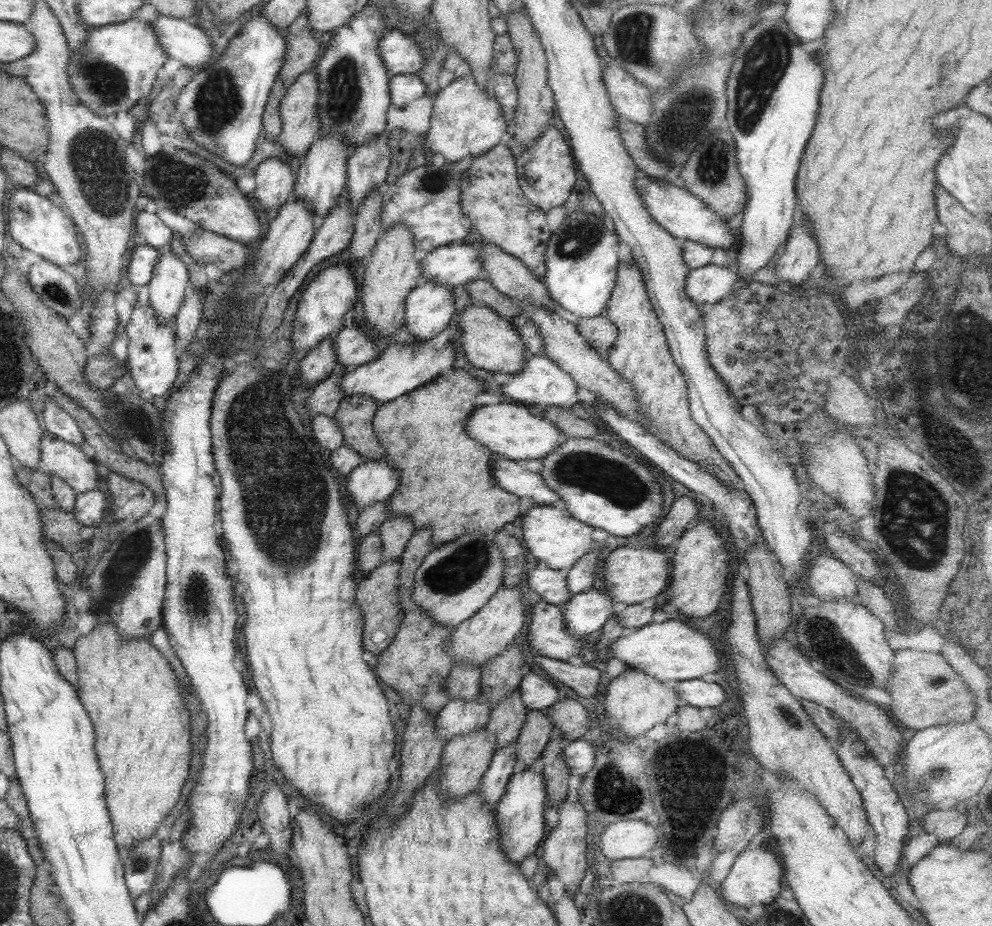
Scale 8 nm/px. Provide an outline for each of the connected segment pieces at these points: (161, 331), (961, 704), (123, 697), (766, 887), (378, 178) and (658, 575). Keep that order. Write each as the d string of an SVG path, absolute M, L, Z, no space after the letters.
M148 307L133 308L129 321L122 330L127 336L127 358L123 366L129 370L129 378L133 380L135 392L146 395L148 398L167 394L167 390L173 386L178 364L173 322L159 324Z
M901 649L894 651L891 662L891 676L887 678L885 691L890 695L891 704L886 705L889 717L900 726L906 734L939 724L971 721L975 705L973 696L969 693L969 687L961 681L959 675L953 670L947 669L947 661L941 653L918 651L915 649Z
M111 621L97 623L86 635L79 635L72 648L77 673L77 698L92 722L94 752L103 774L107 805L117 852L129 851L137 841L155 834L155 829L177 804L187 778L191 751L189 711L181 699L181 689L164 656L149 639L123 640Z
M759 843L753 849L743 849L733 860L727 876L721 881L719 892L723 902L729 906L745 909L755 904L767 904L778 896L782 888L783 867L773 848L767 843Z
M365 5L345 24L336 28L313 66L317 76L317 119L319 136L335 135L347 145L345 189L349 193L351 216L355 207L373 189L385 183L389 168L389 134L386 112L390 105L390 77L379 55L379 38L386 32L383 13L377 7Z
M615 546L615 548L617 550L606 555L607 558L603 560L603 570L601 570L605 593L613 599L613 604L617 602L623 606L636 605L664 591L668 584L671 567L664 552L654 547Z

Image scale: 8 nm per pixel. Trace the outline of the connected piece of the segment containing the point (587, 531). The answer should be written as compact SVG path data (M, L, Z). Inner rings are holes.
M535 505L521 512L521 543L526 552L539 562L557 571L568 571L573 562L588 554L595 544L595 529L575 520L563 506Z

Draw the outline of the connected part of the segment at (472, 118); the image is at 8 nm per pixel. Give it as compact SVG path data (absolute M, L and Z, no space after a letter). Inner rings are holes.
M455 52L445 56L441 67L454 77L454 81L435 93L429 130L425 133L426 147L432 153L439 153L447 162L483 155L506 137L506 120L501 115L499 103L489 99L491 94L477 87L467 61Z

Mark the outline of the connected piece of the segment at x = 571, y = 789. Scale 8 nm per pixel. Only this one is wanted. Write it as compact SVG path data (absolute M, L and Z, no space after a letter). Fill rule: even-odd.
M585 737L575 739L564 746L562 754L569 770L566 790L575 798L581 778L593 767L593 746L585 741Z

